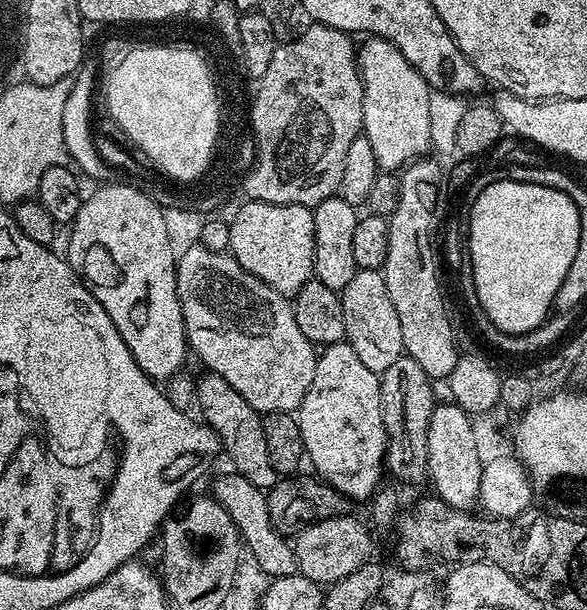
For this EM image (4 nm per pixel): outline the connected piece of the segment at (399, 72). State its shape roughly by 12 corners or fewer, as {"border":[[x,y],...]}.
{"border":[[390,43],[358,45],[362,136],[381,170],[433,148],[433,90]]}

